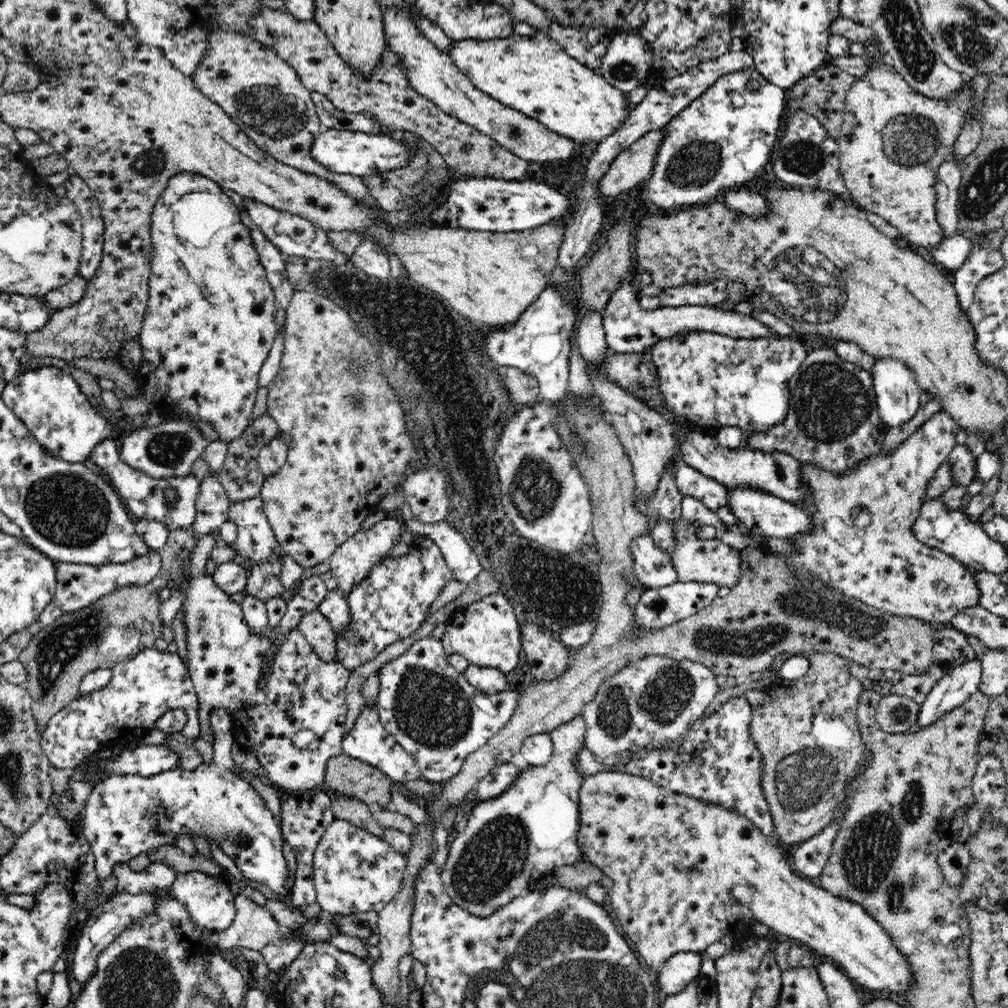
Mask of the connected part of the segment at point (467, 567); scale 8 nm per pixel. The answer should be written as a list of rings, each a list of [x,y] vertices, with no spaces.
[[[408,519],[406,526],[417,535],[417,538],[427,537],[439,547],[456,582],[468,584],[482,572],[482,563],[468,547],[466,538],[445,521],[425,524],[415,519]]]

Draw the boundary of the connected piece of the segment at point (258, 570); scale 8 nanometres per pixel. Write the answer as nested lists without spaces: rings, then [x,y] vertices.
[[[281,557],[280,560],[272,560],[272,562],[266,563],[253,563],[248,566],[248,581],[245,586],[247,594],[260,598],[265,603],[270,598],[280,596],[286,590],[280,580],[282,562]]]

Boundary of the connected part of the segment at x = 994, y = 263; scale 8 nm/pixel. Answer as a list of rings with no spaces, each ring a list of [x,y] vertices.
[[[982,245],[972,247],[969,257],[956,269],[953,283],[956,295],[960,299],[960,307],[967,314],[967,308],[972,304],[976,286],[986,276],[991,276],[998,269],[1004,268],[1005,260],[1002,258],[1001,249],[986,249]]]

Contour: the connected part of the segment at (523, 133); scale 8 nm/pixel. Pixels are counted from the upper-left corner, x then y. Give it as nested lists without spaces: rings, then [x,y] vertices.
[[[391,7],[383,12],[385,43],[396,53],[401,66],[410,79],[410,87],[418,94],[430,99],[440,110],[468,123],[481,134],[492,138],[504,148],[527,161],[546,162],[567,159],[574,155],[574,141],[551,132],[537,120],[523,115],[513,108],[494,100],[470,82],[464,73],[458,71],[454,62],[442,54],[434,44],[420,33],[412,17],[404,9]]]

